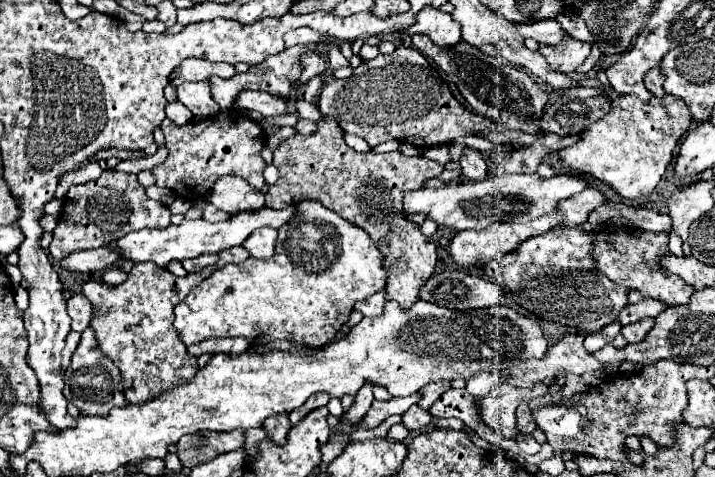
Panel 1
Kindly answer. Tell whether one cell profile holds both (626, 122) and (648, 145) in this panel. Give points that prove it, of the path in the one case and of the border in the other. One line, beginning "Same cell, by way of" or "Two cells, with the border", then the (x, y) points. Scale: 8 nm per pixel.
Same cell, by way of (645, 149)

